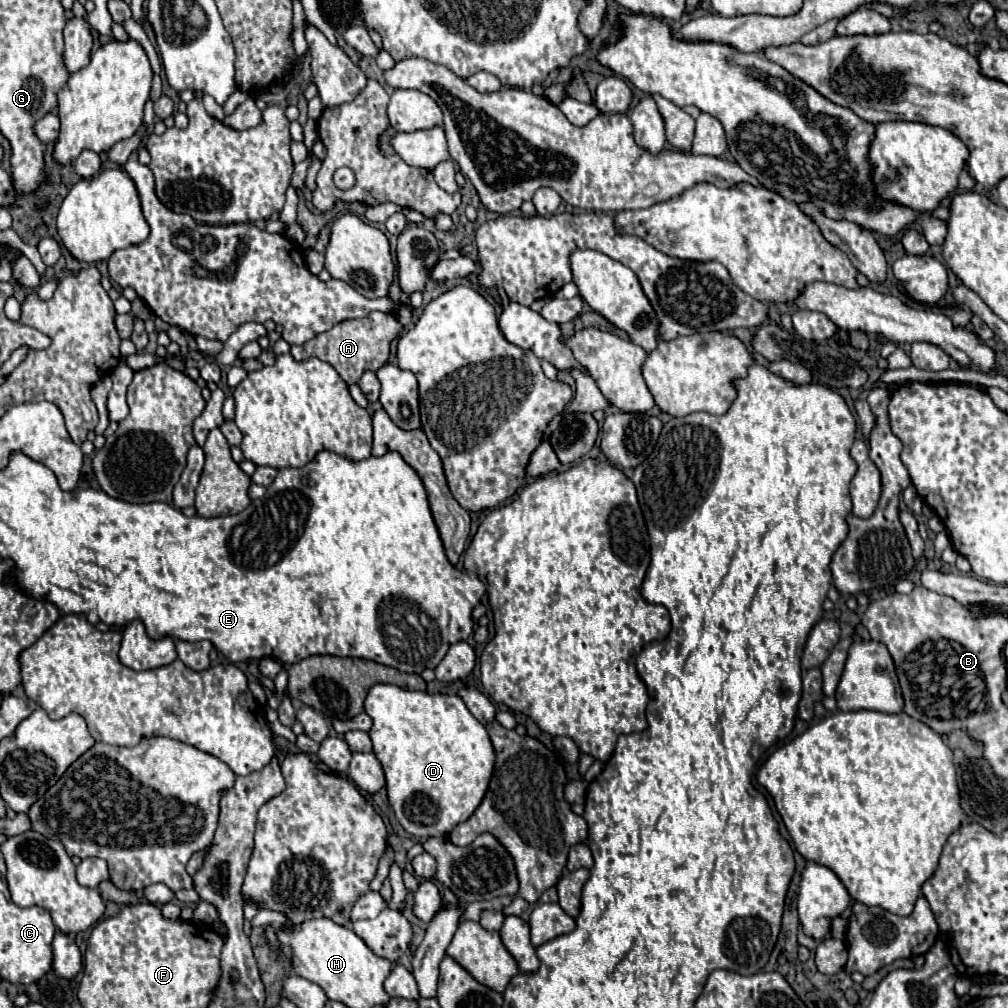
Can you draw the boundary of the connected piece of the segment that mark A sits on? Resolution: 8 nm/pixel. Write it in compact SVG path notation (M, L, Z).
M373 311L363 319L353 319L353 321L343 321L339 325L335 325L333 329L313 337L311 341L307 341L305 345L293 345L291 347L291 355L295 361L305 361L311 357L317 357L325 363L331 363L335 367L335 371L341 375L341 379L347 385L353 385L361 379L361 375L371 369L377 371L381 365L387 363L389 357L389 345L391 341L401 333L403 325L399 323L395 313L381 313L381 311Z

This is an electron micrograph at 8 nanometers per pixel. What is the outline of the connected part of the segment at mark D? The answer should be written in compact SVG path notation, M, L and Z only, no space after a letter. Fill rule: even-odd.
M395 685L371 687L365 699L365 713L373 719L369 731L373 753L383 765L389 803L393 805L401 827L415 839L447 837L455 825L465 823L475 813L489 787L495 767L495 751L487 729L467 711L461 697L405 691Z

